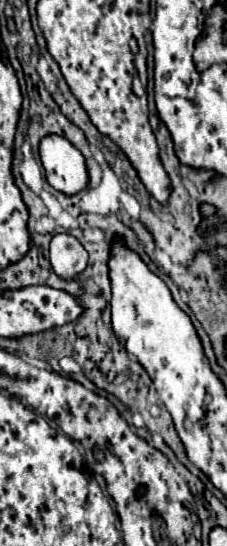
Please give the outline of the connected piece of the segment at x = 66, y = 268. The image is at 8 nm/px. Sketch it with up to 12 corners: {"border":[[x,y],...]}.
{"border":[[73,235],[51,239],[51,265],[61,279],[87,267],[87,251]]}

